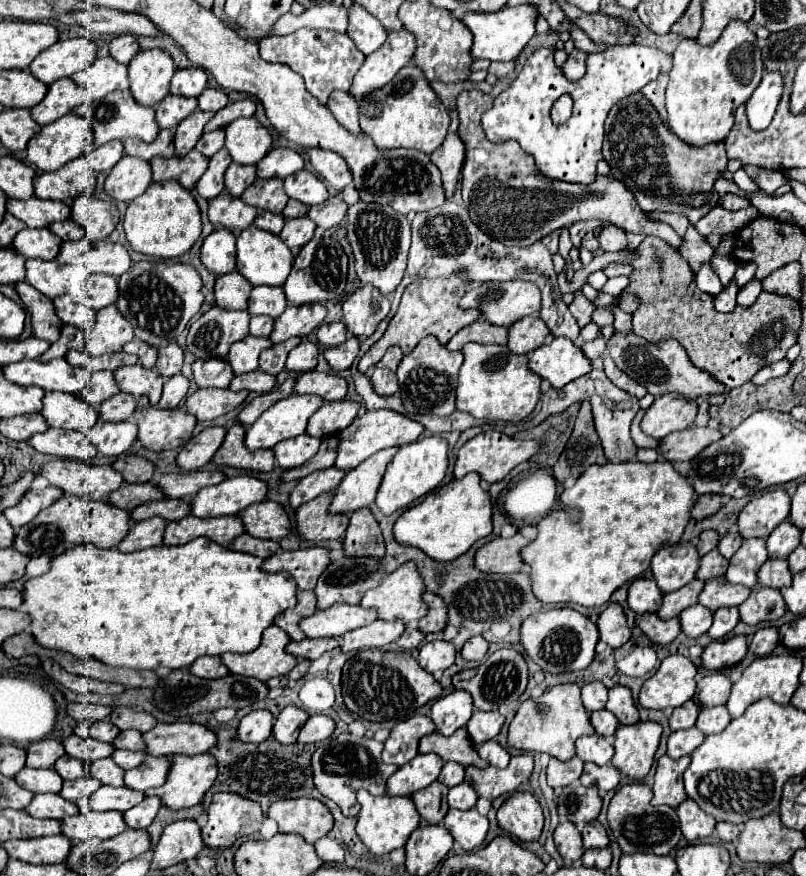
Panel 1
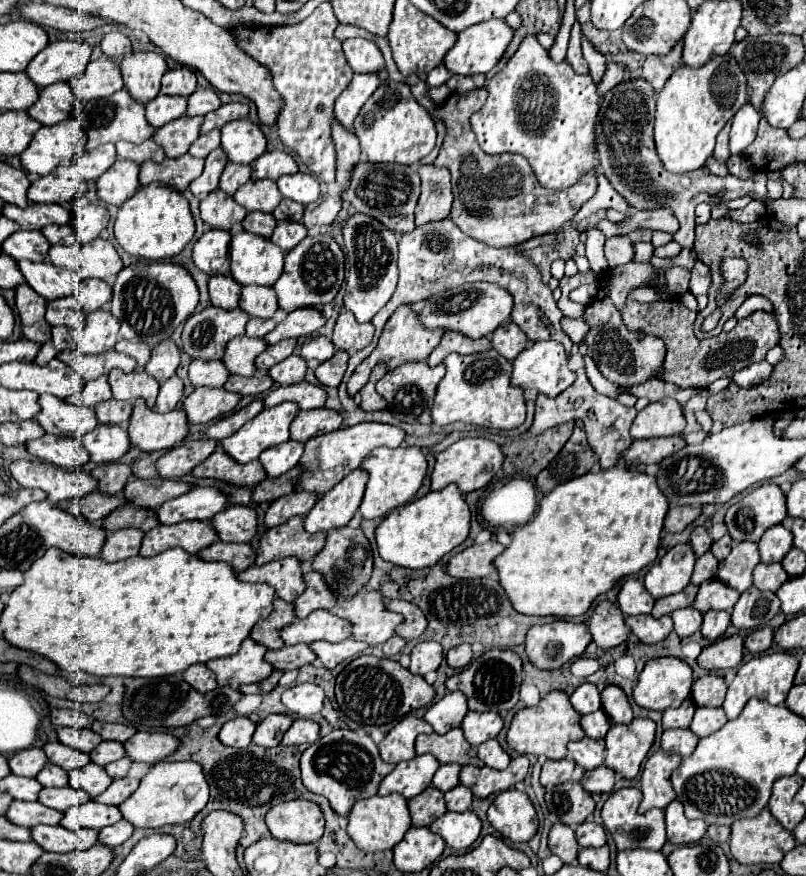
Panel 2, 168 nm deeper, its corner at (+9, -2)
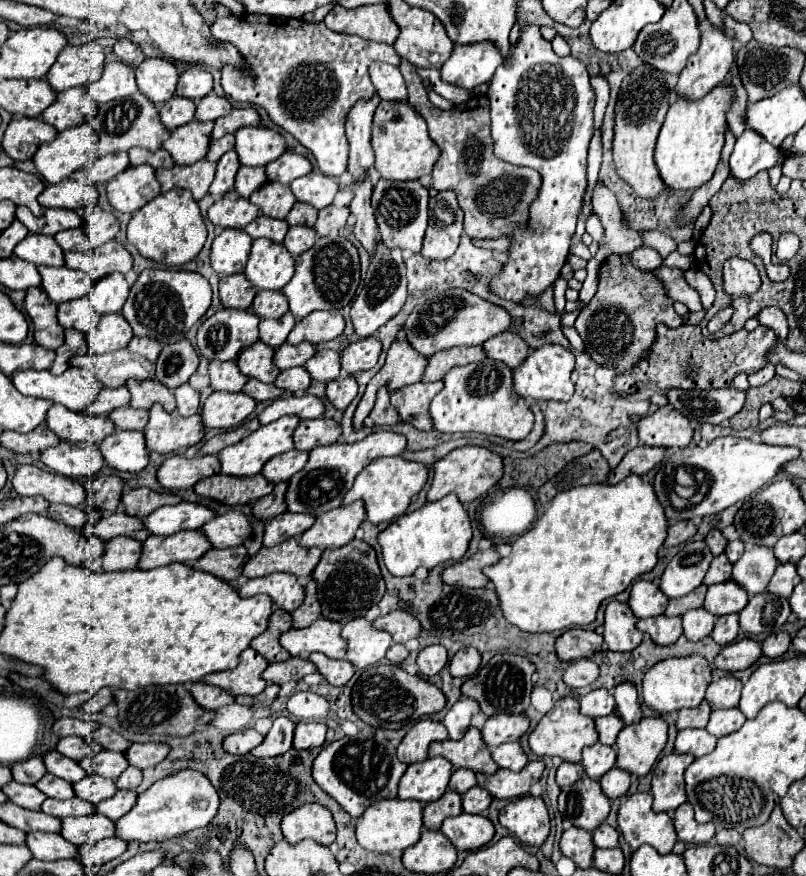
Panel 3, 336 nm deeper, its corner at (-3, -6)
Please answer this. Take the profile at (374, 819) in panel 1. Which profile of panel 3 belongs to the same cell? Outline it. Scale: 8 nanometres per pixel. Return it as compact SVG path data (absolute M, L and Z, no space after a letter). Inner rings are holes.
M380 800L376 804L372 804L360 818L356 824L356 838L358 844L366 850L372 852L394 852L400 850L404 852L406 848L414 846L420 840L422 834L422 802L418 800Z

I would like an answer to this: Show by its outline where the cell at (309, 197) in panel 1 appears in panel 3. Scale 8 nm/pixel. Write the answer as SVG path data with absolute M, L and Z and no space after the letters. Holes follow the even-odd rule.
M310 172L302 178L296 178L290 186L296 200L308 202L318 210L330 206L334 200L334 194L338 192L338 182L320 172Z

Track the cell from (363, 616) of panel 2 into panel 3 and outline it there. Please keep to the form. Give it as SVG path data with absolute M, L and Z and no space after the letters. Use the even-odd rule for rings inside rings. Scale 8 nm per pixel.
M364 618L346 622L342 626L342 636L348 642L346 660L352 662L356 670L376 664L392 644L392 636L388 632L374 630Z

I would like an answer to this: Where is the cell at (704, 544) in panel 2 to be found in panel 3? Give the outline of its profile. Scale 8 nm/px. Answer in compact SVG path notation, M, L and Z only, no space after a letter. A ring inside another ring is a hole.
M710 530L710 532L708 532L708 536L706 536L706 544L708 544L710 552L712 552L714 556L718 556L718 554L722 554L722 552L724 552L724 548L726 548L728 540L722 536L722 532L720 532L720 530Z

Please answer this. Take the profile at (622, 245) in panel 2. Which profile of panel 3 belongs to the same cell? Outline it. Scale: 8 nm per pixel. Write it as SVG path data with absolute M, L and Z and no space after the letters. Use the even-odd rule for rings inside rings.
M642 246L642 248L638 248L638 250L632 252L632 264L636 264L638 270L652 272L654 268L662 266L662 256L654 248Z

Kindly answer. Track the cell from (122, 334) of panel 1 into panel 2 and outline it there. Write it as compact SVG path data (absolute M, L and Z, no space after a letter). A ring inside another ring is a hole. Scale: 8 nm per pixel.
M100 308L90 312L82 334L76 338L76 348L82 354L102 354L114 348L118 340L118 328L120 322L110 314L110 310Z

